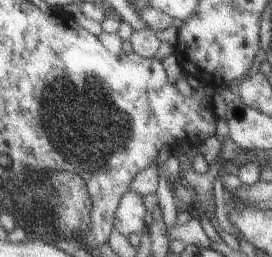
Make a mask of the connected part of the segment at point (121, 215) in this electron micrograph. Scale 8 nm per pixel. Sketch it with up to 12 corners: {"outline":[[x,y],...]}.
{"outline":[[127,190],[115,209],[112,229],[140,235],[145,227],[141,195]]}

